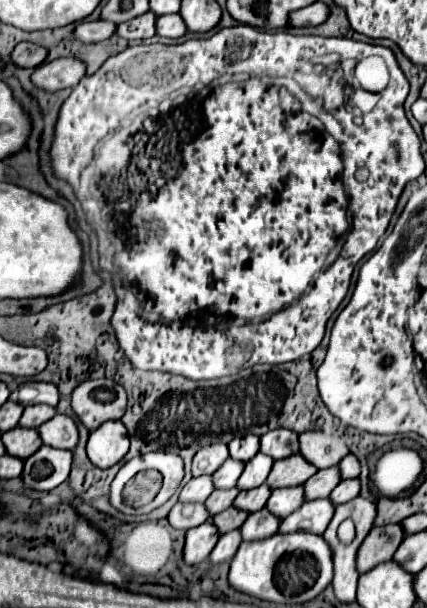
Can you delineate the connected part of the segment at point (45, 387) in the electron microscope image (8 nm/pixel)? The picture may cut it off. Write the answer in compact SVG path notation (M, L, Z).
M32 382L32 386L38 390L38 396L34 398L36 404L50 404L50 406L58 406L60 400L60 392L52 382Z

